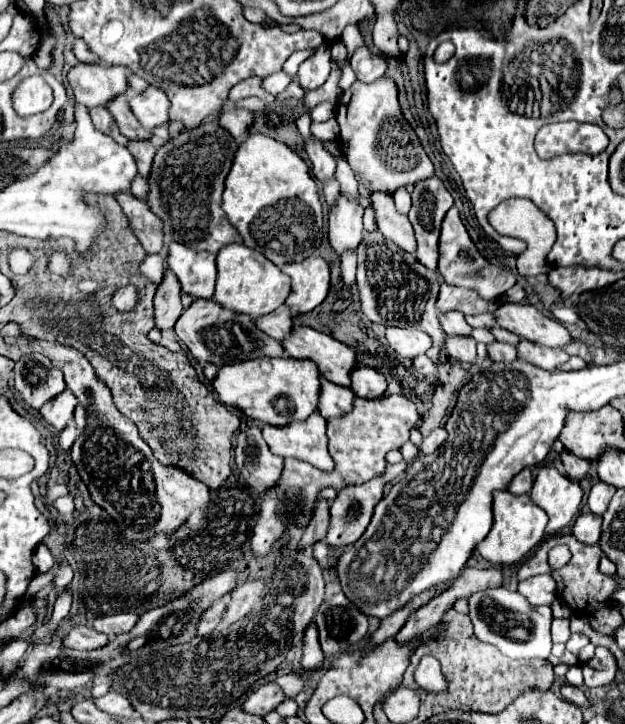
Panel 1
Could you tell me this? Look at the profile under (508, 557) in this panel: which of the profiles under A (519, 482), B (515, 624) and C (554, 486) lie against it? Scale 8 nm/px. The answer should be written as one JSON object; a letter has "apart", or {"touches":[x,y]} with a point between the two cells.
{"A":{"touches":[517,494]},"B":"apart","C":{"touches":[540,509]}}

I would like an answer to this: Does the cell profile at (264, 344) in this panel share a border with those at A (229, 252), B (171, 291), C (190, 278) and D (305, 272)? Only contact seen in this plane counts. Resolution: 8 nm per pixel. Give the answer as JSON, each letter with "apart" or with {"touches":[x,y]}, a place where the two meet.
{"A":{"touches":[234,311]},"B":{"touches":[176,321]},"C":{"touches":[204,299]},"D":"apart"}

